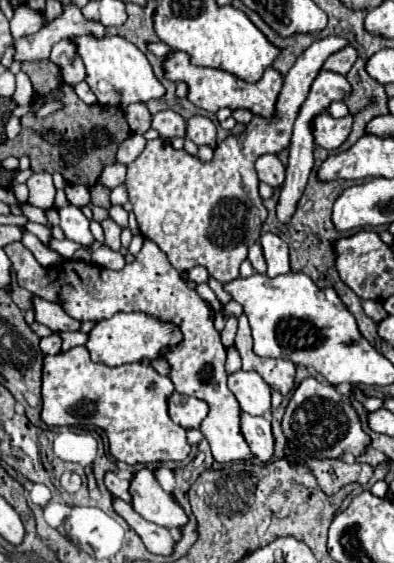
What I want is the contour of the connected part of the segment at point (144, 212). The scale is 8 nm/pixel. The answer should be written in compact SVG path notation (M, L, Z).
M338 36L316 40L284 76L274 116L254 116L242 134L228 136L216 146L210 162L202 162L186 150L174 150L172 144L156 138L148 140L144 152L128 164L124 184L134 206L138 228L144 238L158 244L178 272L204 266L208 274L222 284L238 278L238 268L242 260L246 260L248 248L260 238L260 228L266 220L254 162L262 154L278 154L288 148L298 110L324 60L346 44L348 42Z

